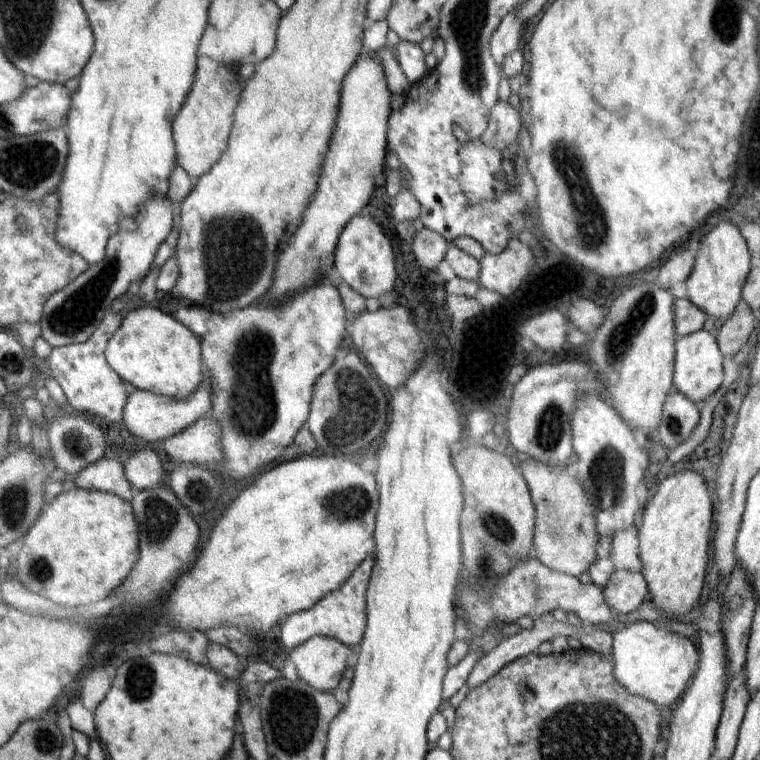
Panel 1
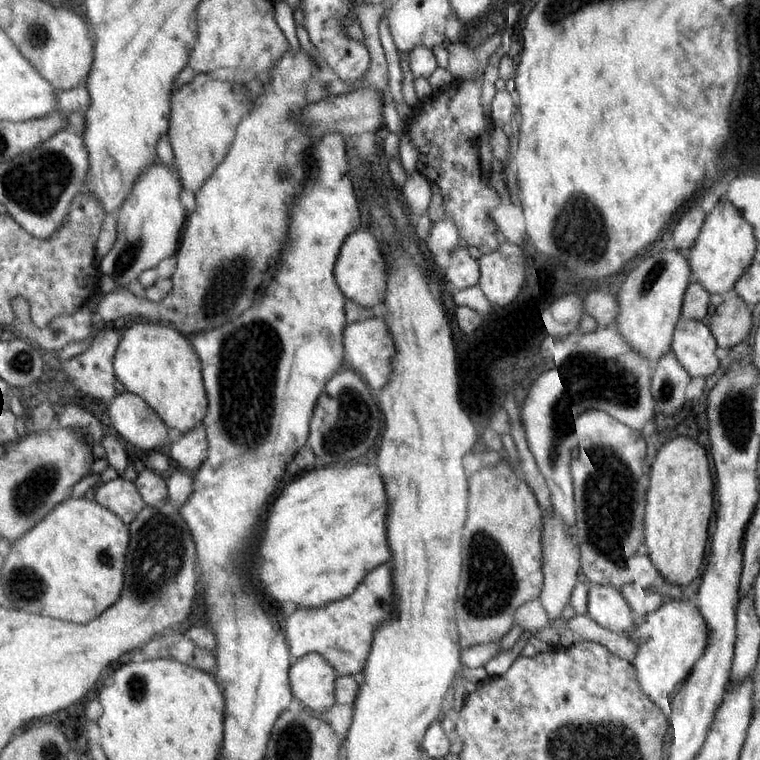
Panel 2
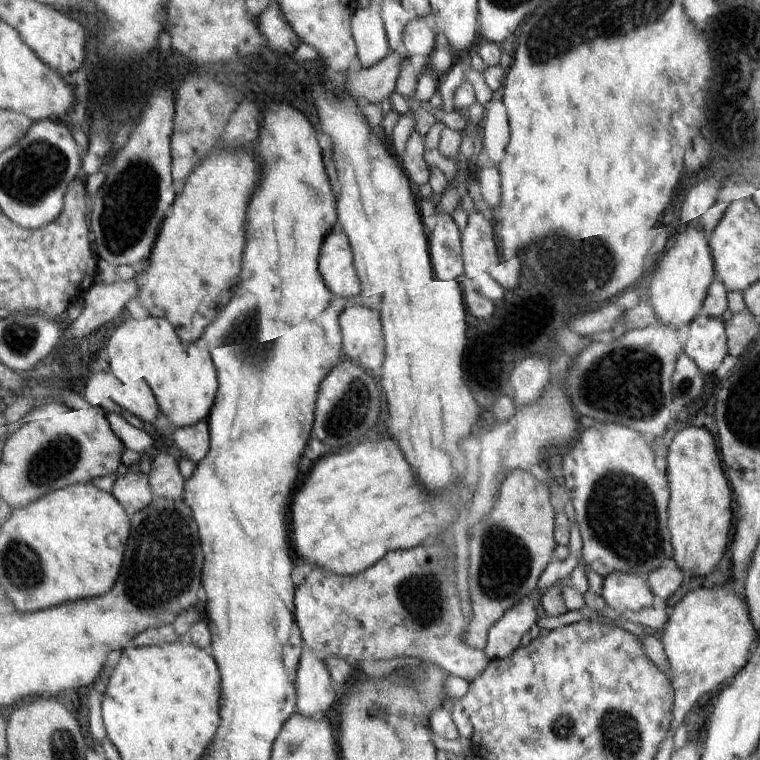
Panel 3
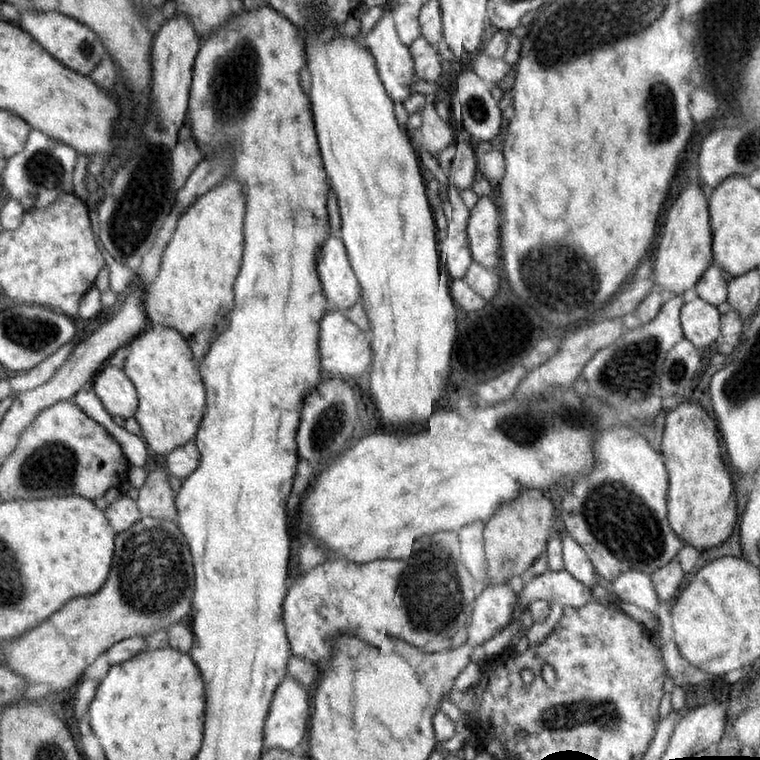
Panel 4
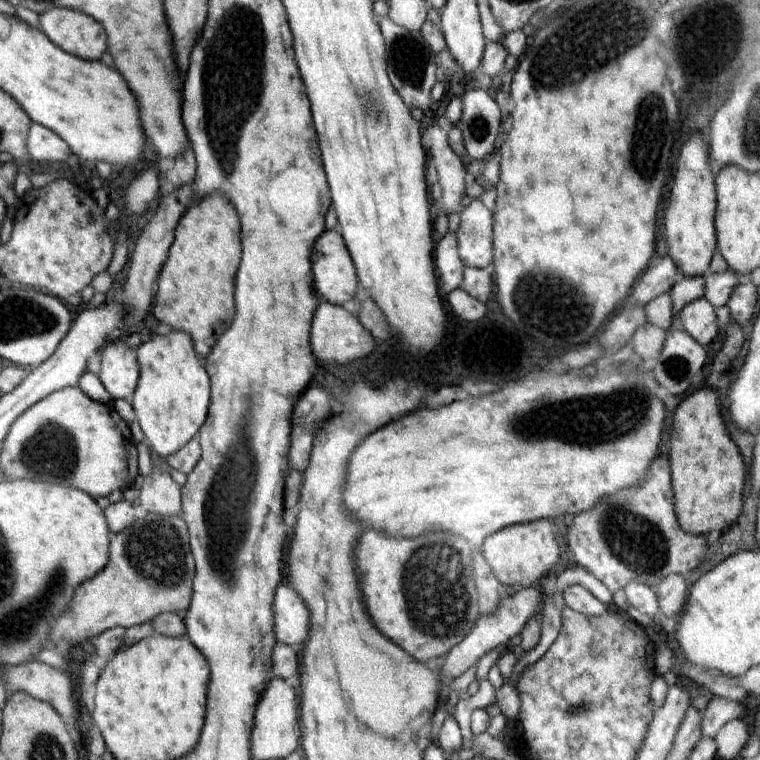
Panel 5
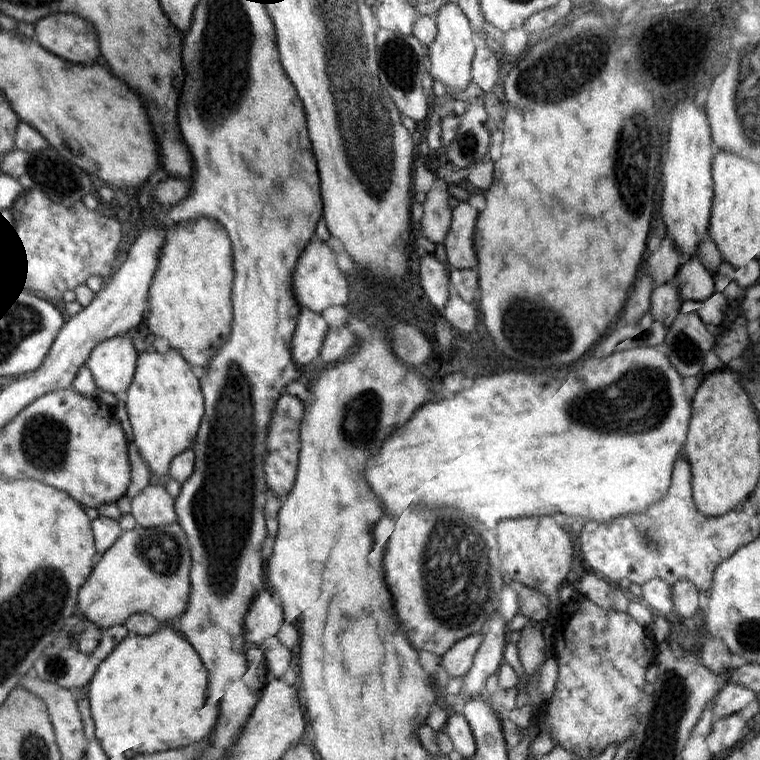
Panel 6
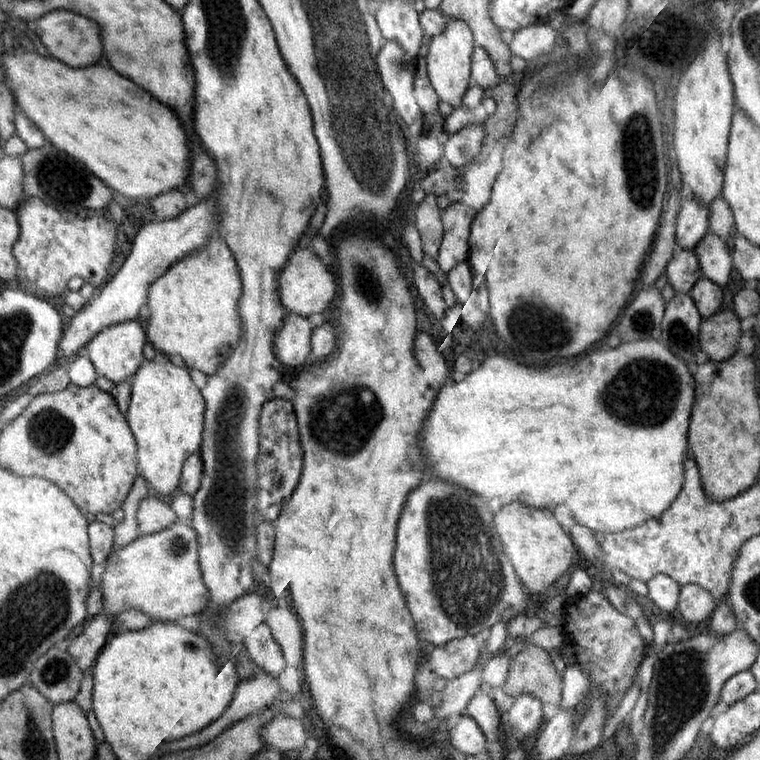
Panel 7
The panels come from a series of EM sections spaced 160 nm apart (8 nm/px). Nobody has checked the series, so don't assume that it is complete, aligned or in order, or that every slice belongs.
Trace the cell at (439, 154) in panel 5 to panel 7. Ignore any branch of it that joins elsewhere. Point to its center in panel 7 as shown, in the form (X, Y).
(428, 217)

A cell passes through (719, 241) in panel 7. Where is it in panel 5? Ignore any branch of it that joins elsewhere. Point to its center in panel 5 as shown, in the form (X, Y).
(685, 290)

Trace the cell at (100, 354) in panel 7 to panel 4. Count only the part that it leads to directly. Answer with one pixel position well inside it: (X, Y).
(114, 388)

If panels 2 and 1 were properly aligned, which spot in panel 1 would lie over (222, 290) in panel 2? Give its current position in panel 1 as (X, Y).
(219, 278)

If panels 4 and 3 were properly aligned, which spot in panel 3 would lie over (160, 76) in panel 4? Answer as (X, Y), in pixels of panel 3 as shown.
(151, 71)

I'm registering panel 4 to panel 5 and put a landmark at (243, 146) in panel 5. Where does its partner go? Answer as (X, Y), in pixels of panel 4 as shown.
(242, 154)

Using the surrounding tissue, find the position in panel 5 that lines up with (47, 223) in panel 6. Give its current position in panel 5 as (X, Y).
(55, 217)

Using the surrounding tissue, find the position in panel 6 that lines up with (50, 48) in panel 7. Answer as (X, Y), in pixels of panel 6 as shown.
(48, 45)

